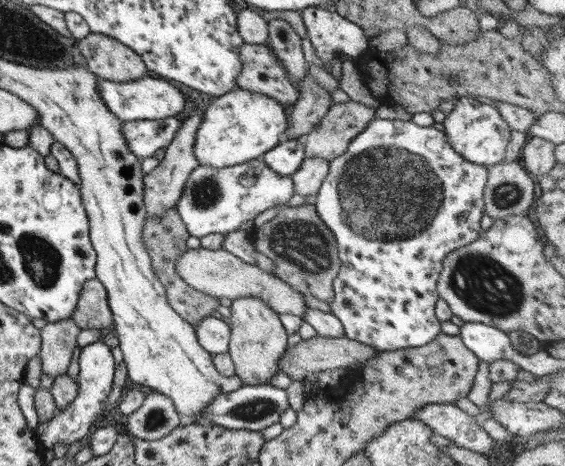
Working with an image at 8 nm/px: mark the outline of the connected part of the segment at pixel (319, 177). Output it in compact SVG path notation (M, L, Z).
M305 158L297 172L291 177L294 181L295 194L310 196L313 200L321 184L330 173L329 161L322 158Z

